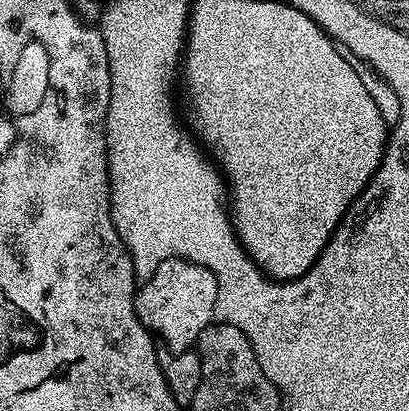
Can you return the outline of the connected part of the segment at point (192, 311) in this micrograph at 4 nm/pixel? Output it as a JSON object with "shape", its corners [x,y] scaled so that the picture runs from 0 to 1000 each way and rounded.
{"shape":[[[401,637],[377,679],[347,689],[333,708],[330,757],[350,791],[372,803],[394,832],[401,830],[396,835],[406,849],[438,859],[465,849],[484,830],[491,808],[523,781],[533,698],[526,664],[506,647],[477,652],[447,637]]]}

